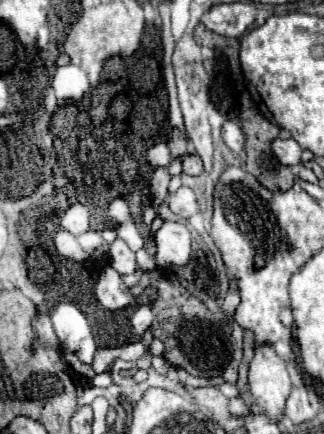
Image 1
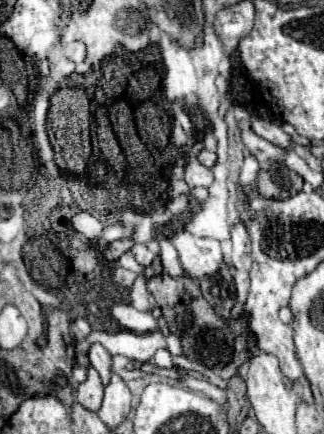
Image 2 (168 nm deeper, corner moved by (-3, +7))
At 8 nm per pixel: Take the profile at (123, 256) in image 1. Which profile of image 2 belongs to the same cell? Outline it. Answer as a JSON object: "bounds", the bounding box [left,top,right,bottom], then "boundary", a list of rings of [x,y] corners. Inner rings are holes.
{"bounds":[131,245,155,265],"boundary":[[[133,245],[133,247],[131,247],[131,253],[133,253],[133,257],[135,257],[141,265],[151,265],[151,261],[153,261],[153,257],[155,257],[145,245]]]}

